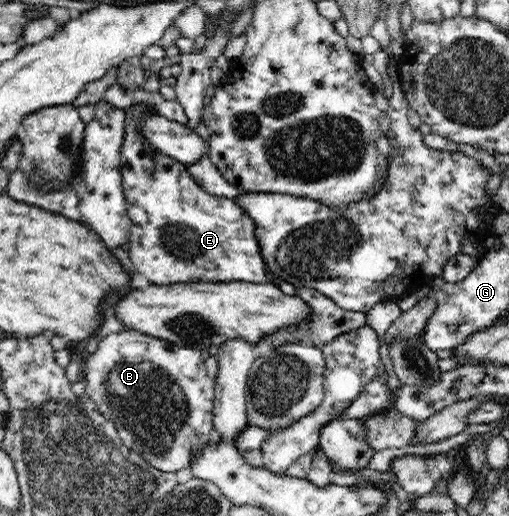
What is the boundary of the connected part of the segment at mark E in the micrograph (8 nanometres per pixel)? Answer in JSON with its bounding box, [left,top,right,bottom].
[121,101,268,285]

